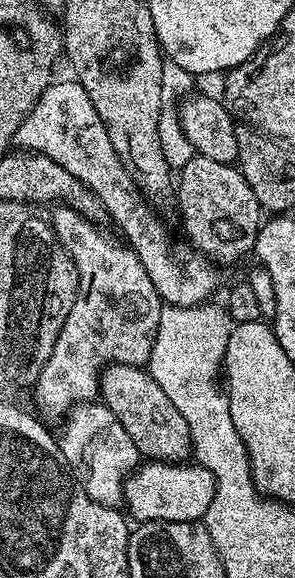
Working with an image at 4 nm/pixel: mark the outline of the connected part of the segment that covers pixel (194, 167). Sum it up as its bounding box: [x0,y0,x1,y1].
[176,153,264,263]

